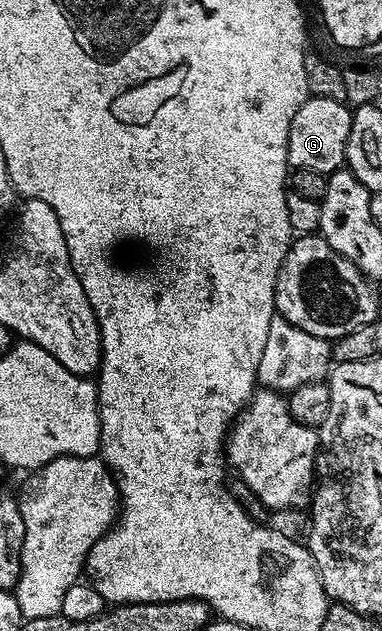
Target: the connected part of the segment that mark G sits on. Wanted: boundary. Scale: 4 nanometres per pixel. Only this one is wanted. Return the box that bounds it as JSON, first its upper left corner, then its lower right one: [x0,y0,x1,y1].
[288,96,352,175]

